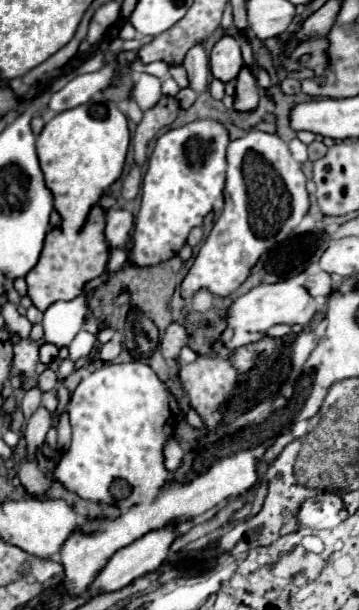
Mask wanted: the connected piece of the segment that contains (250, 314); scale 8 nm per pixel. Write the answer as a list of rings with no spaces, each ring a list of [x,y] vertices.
[[[278,281],[274,285],[258,285],[246,295],[238,297],[232,307],[230,315],[226,319],[230,329],[244,329],[244,331],[268,331],[274,325],[306,325],[316,313],[316,301],[314,297],[302,287],[292,281]]]

